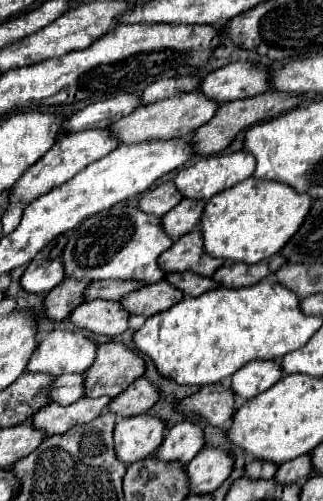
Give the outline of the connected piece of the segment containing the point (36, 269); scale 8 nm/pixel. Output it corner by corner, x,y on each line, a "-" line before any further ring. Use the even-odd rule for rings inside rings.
45,259
45,261
31,261
27,271
21,277
21,285
27,293
49,293
65,279
61,259

